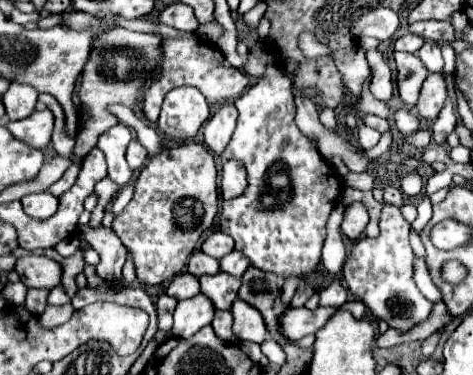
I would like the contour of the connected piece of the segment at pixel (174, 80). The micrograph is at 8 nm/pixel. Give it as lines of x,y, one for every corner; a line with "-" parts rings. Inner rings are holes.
165,39
165,67
161,69
161,75
157,75
157,81
153,81
153,85
145,93
145,105
143,105
145,117
151,123
157,121
163,97
173,87
193,85
205,95
208,103
224,103
225,101
232,102
235,97
239,97
247,89
249,81
251,79
243,71
227,63
223,53
213,43
193,41
193,39
-
167,63
175,63
177,67
167,67

